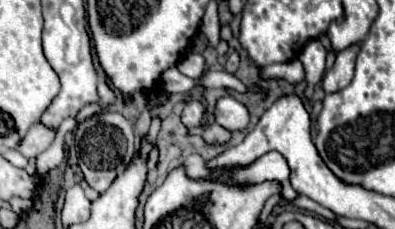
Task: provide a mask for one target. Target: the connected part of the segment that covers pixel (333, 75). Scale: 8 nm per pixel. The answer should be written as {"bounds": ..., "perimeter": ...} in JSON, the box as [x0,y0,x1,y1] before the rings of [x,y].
{"bounds":[322,42,360,92],"perimeter":[[[360,42],[348,46],[346,50],[340,50],[336,54],[336,62],[334,62],[332,70],[326,72],[324,82],[322,82],[326,92],[336,92],[350,84],[350,80],[354,76],[354,62],[356,62],[358,52],[360,52]]]}

